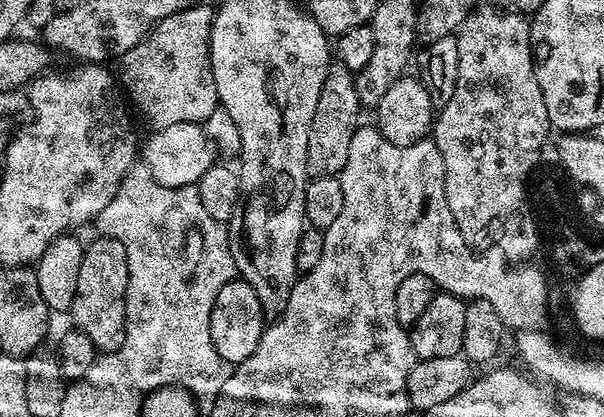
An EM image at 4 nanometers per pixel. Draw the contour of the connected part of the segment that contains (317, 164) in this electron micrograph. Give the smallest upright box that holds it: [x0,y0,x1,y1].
[306,61,362,179]

